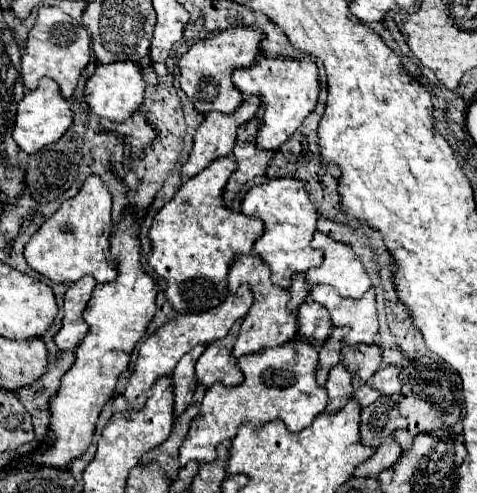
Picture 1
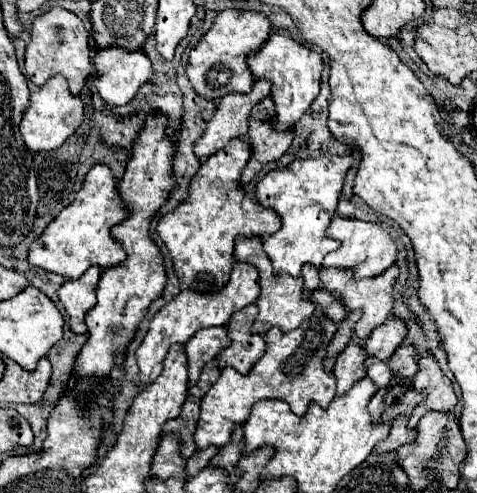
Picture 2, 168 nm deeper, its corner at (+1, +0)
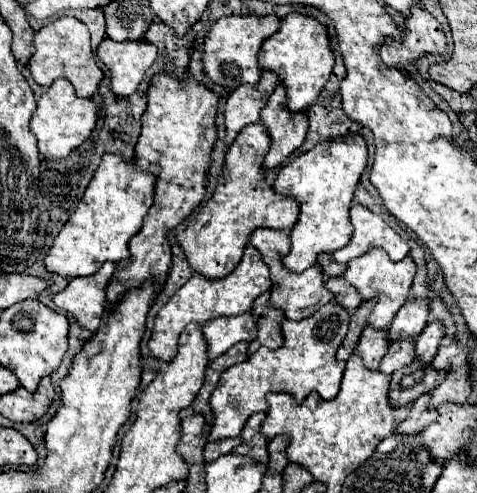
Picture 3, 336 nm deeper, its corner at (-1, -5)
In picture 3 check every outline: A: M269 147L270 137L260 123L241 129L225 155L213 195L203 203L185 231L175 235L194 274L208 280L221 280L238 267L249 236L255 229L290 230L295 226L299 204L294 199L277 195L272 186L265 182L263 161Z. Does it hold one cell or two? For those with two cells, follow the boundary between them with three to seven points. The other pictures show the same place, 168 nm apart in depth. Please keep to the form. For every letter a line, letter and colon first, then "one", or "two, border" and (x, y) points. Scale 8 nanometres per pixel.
A: one

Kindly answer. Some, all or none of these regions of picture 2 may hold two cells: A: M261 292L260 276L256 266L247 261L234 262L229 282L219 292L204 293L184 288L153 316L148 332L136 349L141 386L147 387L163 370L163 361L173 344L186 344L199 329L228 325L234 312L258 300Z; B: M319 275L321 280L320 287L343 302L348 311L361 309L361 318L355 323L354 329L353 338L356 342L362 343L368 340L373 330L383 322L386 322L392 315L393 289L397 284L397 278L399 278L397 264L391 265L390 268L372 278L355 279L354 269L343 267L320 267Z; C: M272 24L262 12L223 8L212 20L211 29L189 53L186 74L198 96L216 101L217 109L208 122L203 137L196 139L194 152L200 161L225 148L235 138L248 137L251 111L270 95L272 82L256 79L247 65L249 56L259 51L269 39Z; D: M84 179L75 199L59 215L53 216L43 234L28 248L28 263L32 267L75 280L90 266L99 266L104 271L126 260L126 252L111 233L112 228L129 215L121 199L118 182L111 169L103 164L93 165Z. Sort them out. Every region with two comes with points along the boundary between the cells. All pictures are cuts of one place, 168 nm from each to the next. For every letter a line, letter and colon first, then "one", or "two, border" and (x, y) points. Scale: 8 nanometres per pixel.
A: one
B: one
C: two, border (255, 78), (249, 91), (244, 93), (241, 91), (231, 91), (216, 101)
D: one

